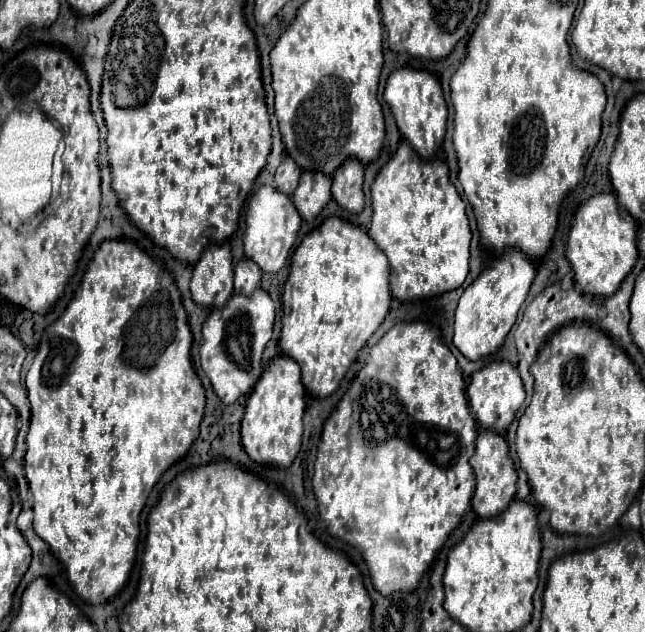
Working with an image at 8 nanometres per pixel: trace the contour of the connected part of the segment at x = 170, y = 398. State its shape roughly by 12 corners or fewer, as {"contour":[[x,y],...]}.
{"contour":[[107,239],[27,371],[33,529],[127,583],[205,409],[173,275]]}

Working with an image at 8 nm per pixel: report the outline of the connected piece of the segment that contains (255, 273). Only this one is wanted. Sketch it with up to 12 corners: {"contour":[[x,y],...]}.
{"contour":[[249,259],[235,265],[235,293],[251,295],[261,269]]}

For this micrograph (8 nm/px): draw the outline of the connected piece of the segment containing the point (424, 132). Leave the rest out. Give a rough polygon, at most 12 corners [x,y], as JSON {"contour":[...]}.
{"contour":[[397,67],[383,97],[423,159],[443,141],[447,105],[429,71]]}

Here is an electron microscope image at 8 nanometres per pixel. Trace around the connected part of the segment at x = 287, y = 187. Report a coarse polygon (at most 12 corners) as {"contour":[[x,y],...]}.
{"contour":[[285,155],[275,173],[275,187],[291,195],[301,169]]}

